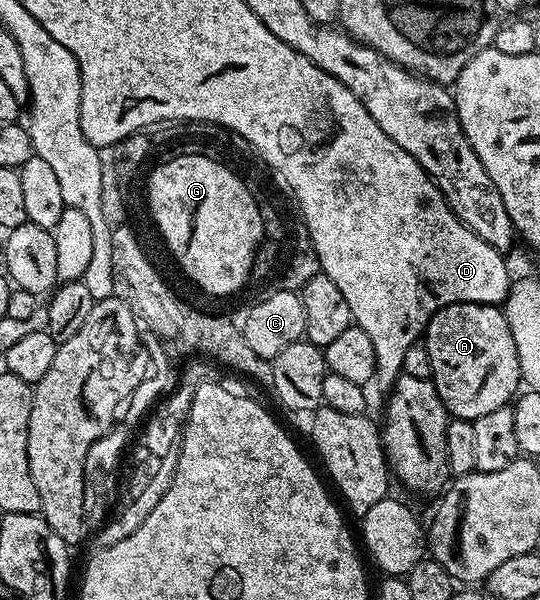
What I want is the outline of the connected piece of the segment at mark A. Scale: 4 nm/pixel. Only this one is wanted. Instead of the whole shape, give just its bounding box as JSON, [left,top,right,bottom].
[426,301,522,421]

